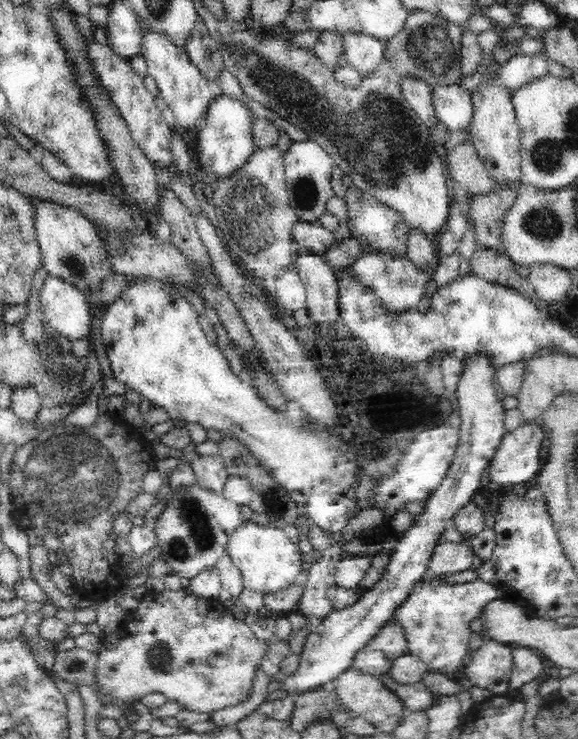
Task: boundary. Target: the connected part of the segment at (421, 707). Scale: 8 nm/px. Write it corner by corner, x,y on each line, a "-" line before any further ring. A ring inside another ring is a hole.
389,673
383,674
380,678
381,681
390,689
400,701
402,705
406,707
407,712
424,712
428,714
428,710
432,710
436,704
434,704
434,698
432,692
424,685
424,683
416,683
413,685
402,685
396,683

